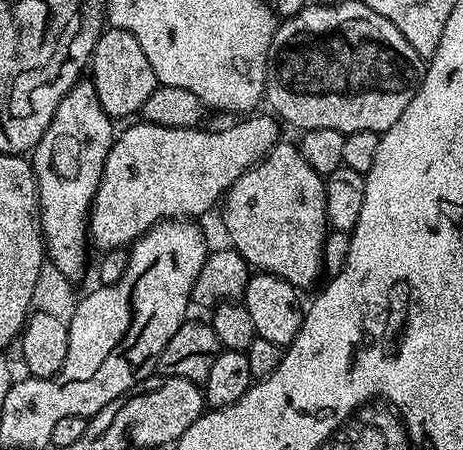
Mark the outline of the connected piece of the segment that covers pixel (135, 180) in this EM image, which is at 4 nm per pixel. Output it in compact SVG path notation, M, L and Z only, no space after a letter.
M269 113L258 114L253 116L243 117L235 126L226 126L223 130L202 130L203 128L195 128L189 130L188 128L164 128L157 126L145 120L138 120L135 126L130 126L126 131L119 133L115 137L112 148L108 152L108 160L104 160L104 172L102 179L98 185L98 191L94 197L94 202L90 206L90 220L88 223L88 238L98 252L105 252L115 248L129 247L139 236L146 230L150 230L157 222L165 222L167 220L198 220L201 219L201 214L206 214L210 209L219 203L219 200L225 195L226 191L230 189L230 185L238 179L245 170L251 170L256 163L261 162L262 157L267 154L274 146L278 145L280 135L278 135L278 126L280 122L277 117L271 116Z

